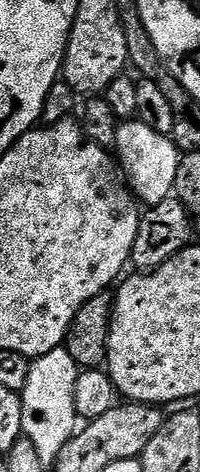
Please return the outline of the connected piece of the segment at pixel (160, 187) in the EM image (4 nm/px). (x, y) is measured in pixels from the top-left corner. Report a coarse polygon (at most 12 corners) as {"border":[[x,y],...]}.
{"border":[[135,118],[114,145],[131,195],[150,207],[171,197],[182,154]]}

